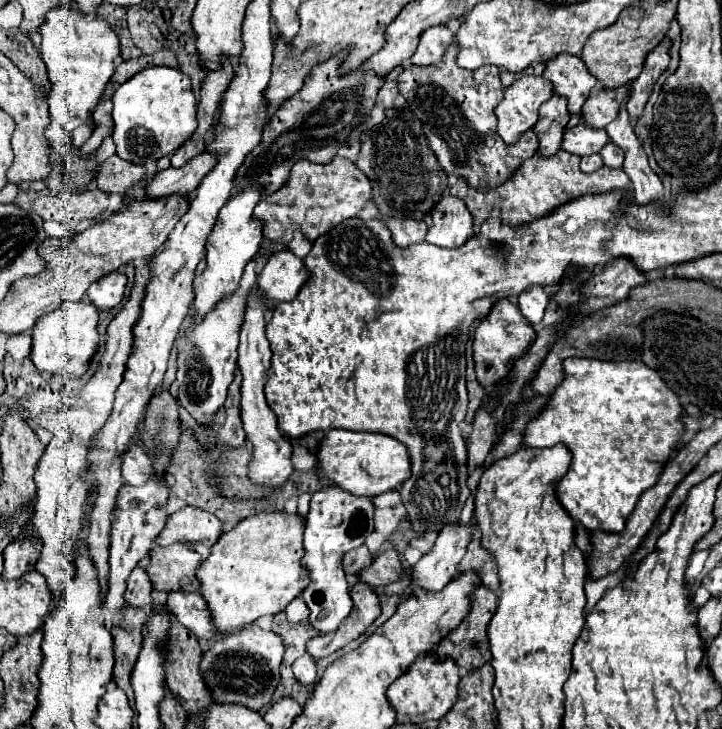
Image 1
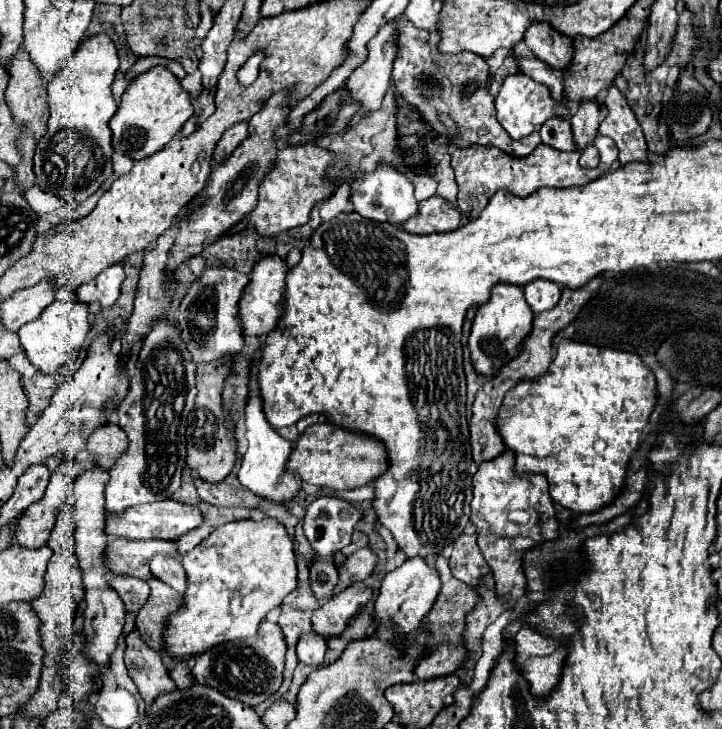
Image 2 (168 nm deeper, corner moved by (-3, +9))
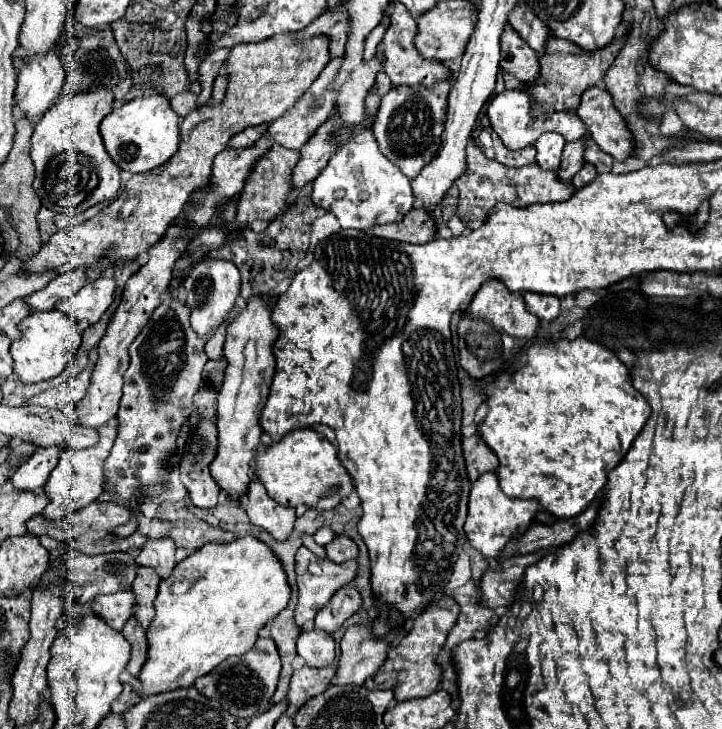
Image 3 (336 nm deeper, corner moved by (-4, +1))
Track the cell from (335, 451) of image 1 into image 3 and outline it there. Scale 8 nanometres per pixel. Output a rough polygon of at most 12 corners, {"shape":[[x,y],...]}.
{"shape":[[298,429],[256,457],[274,501],[334,509],[356,491],[338,449]]}

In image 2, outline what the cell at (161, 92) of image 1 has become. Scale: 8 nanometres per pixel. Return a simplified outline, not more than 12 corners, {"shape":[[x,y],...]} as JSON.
{"shape":[[165,67],[135,77],[109,119],[113,149],[161,151],[195,113]]}

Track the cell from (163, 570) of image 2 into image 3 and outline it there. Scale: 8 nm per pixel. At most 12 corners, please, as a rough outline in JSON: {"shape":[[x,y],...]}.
{"shape":[[170,537],[148,541],[138,565],[168,579],[176,565]]}

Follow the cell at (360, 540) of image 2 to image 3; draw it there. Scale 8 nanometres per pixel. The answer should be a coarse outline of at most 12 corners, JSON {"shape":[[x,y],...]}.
{"shape":[[338,535],[326,547],[328,559],[342,563],[358,559],[358,545]]}

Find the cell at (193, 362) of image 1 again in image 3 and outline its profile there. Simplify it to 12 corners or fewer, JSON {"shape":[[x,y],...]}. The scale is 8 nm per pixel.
{"shape":[[206,259],[184,281],[192,329],[212,337],[240,295],[232,261]]}

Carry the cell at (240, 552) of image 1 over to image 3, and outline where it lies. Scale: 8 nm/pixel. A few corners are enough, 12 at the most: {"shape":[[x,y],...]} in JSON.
{"shape":[[246,535],[160,583],[138,693],[190,687],[288,605]]}

